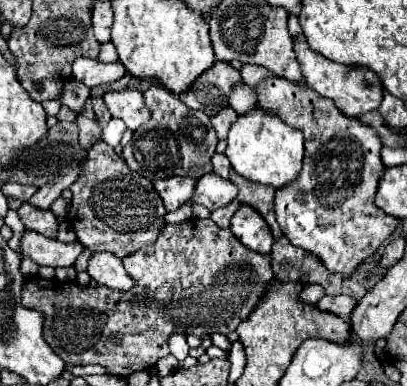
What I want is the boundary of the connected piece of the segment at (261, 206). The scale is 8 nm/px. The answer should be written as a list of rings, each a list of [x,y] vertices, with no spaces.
[[[232,173],[230,181],[236,183],[236,187],[240,189],[240,193],[238,193],[236,199],[242,205],[254,207],[266,219],[266,223],[270,225],[272,235],[276,239],[280,239],[282,231],[280,231],[280,227],[276,223],[276,215],[274,215],[274,189],[268,189],[264,185],[256,185],[254,181],[248,181],[248,179],[244,179],[244,177],[236,175],[236,173]]]

